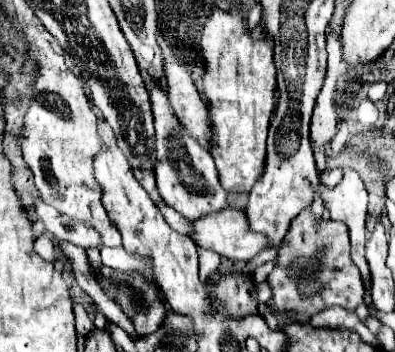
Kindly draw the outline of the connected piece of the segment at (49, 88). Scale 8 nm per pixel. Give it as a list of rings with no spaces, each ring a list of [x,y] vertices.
[[[20,21],[16,27],[26,37],[28,57],[38,67],[38,75],[32,81],[32,99],[24,117],[24,129],[18,139],[24,161],[34,173],[36,189],[48,205],[98,231],[102,247],[118,247],[122,237],[118,229],[112,227],[112,221],[102,207],[100,187],[92,175],[92,159],[102,143],[96,135],[96,115],[88,105],[86,87],[80,77],[66,67],[64,55],[54,51],[44,29],[34,21]]]

